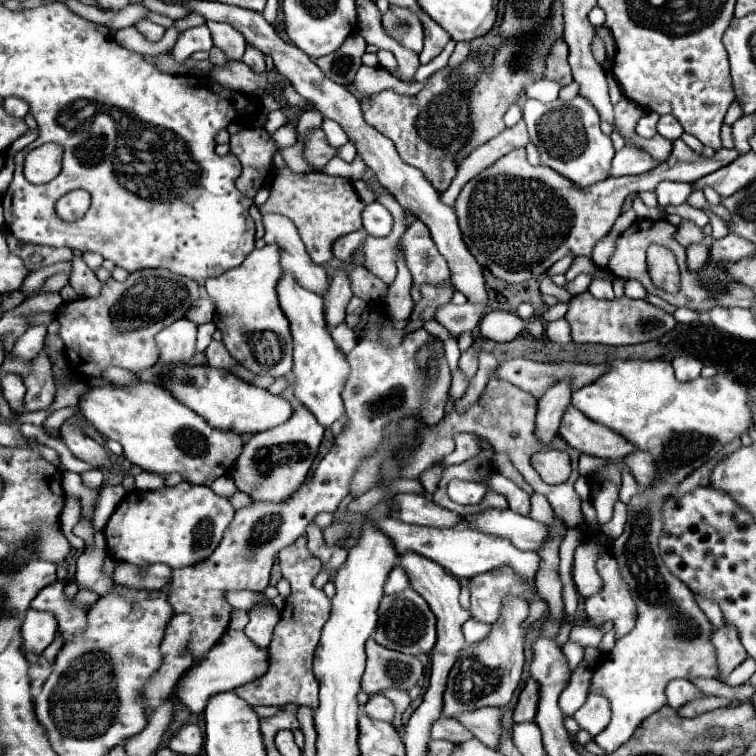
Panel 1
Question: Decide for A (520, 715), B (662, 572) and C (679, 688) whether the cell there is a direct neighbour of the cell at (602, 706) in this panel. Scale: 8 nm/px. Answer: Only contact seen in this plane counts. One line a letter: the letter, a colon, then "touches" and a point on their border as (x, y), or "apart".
A: apart
B: touches (610, 709)
C: apart

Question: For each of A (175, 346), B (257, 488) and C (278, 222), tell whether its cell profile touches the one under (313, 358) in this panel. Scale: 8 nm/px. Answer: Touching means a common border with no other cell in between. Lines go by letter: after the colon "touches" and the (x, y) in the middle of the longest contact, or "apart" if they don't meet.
A: apart
B: touches (312, 414)
C: touches (300, 283)

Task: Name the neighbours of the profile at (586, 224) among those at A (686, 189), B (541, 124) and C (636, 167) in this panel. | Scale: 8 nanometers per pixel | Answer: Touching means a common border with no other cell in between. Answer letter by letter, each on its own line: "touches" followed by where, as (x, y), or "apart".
A: touches (672, 181)
B: touches (570, 179)
C: touches (634, 174)

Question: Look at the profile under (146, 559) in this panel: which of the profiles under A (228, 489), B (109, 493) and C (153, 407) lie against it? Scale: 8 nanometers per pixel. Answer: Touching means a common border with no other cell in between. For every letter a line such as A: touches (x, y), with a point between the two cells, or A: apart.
A: touches (217, 494)
B: touches (114, 511)
C: touches (195, 483)

